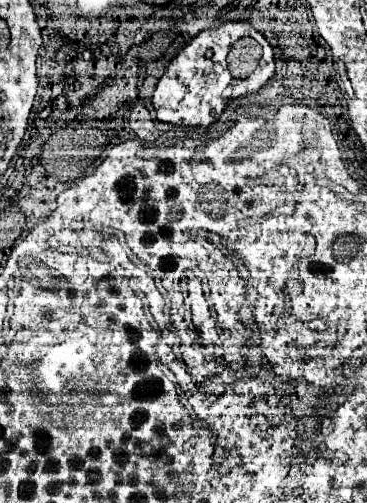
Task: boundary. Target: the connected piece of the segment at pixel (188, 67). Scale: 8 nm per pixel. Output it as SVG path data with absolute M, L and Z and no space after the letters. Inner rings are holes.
M247 25L247 35L253 37L255 41L259 41L265 53L259 61L259 67L247 79L233 79L229 69L227 69L227 51L233 45L231 41L237 41L243 35L245 35L245 31L241 27L233 29L233 37L231 37L231 33L229 33L229 37L221 37L217 31L207 29L207 31L191 37L191 39L187 39L187 43L169 61L169 67L167 67L165 75L159 79L159 83L153 91L151 103L155 107L157 119L165 121L165 123L171 123L171 125L209 127L213 121L219 119L219 115L225 109L225 105L229 103L229 99L243 97L247 93L259 91L265 85L265 81L271 79L271 75L275 71L273 47L267 43L267 39L257 29ZM213 43L223 43L223 45L213 45Z

